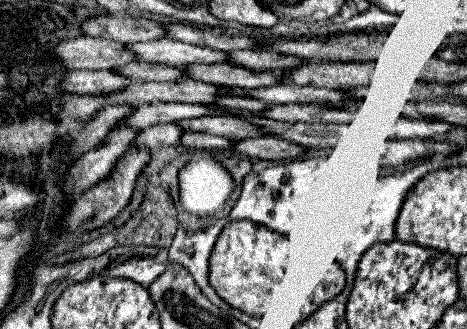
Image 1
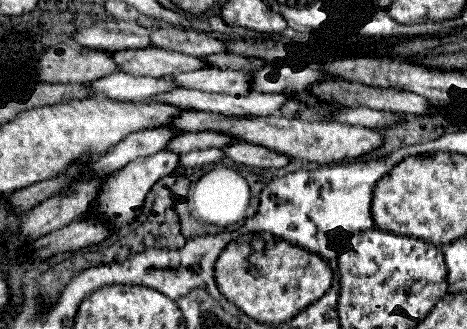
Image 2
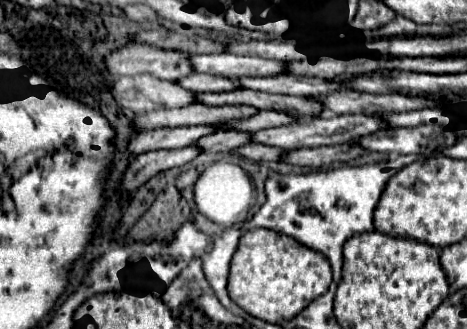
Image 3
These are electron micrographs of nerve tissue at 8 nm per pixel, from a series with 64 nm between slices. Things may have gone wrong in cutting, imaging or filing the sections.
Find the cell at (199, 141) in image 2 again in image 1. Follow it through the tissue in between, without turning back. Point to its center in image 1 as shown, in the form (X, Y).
(236, 130)

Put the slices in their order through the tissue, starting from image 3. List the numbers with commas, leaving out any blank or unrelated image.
3, 1, 2

